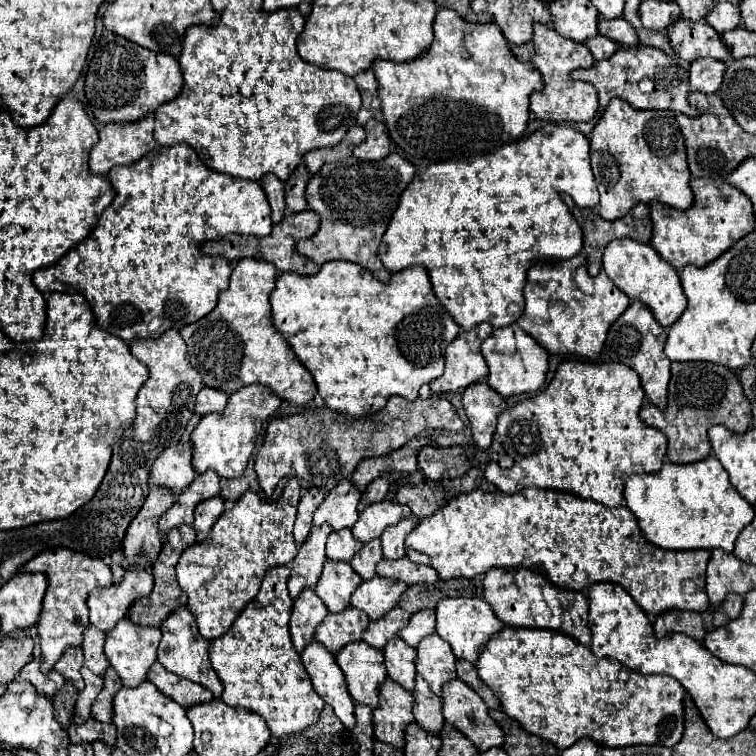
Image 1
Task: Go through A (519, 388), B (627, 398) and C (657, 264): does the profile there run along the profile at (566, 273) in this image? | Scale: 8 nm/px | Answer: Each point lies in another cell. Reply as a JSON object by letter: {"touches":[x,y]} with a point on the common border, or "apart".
{"A":{"touches":[531,337]},"B":{"touches":[582,358]},"C":{"touches":[615,284]}}

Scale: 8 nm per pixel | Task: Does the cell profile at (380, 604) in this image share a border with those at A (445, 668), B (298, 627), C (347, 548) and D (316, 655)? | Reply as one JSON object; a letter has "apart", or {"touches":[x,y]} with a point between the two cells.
{"A":"apart","B":"apart","C":"apart","D":"apart"}

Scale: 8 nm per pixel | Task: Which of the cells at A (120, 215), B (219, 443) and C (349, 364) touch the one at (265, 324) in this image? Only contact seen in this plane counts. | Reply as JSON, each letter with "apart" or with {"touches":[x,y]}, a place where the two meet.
{"A":{"touches":[216,302]},"B":{"touches":[259,384]},"C":{"touches":[285,338]}}

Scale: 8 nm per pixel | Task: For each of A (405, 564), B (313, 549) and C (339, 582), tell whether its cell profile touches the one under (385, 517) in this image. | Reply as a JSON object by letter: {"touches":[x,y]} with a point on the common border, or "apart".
{"A":"apart","B":"apart","C":"apart"}

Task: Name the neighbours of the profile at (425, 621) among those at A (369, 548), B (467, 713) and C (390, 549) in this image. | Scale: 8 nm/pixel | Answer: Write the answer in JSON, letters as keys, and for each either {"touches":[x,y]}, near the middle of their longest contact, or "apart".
{"A":"apart","B":"apart","C":"apart"}

